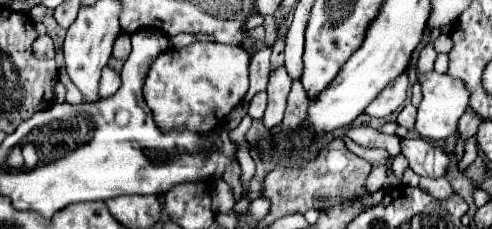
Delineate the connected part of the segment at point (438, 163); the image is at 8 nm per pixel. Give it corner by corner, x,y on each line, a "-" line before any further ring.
423,137
401,139
401,153
409,159
409,167
421,177
441,177
447,173
451,163
451,153
433,145

